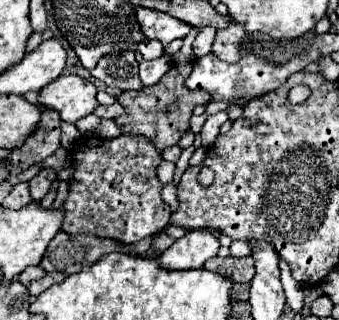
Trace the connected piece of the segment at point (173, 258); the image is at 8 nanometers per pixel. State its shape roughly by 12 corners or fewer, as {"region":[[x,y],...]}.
{"region":[[189,231],[161,253],[167,271],[201,269],[217,231]]}

